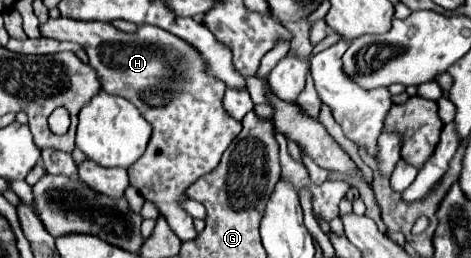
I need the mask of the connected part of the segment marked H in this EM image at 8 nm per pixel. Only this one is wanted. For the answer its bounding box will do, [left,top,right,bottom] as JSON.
[41,18,241,242]

